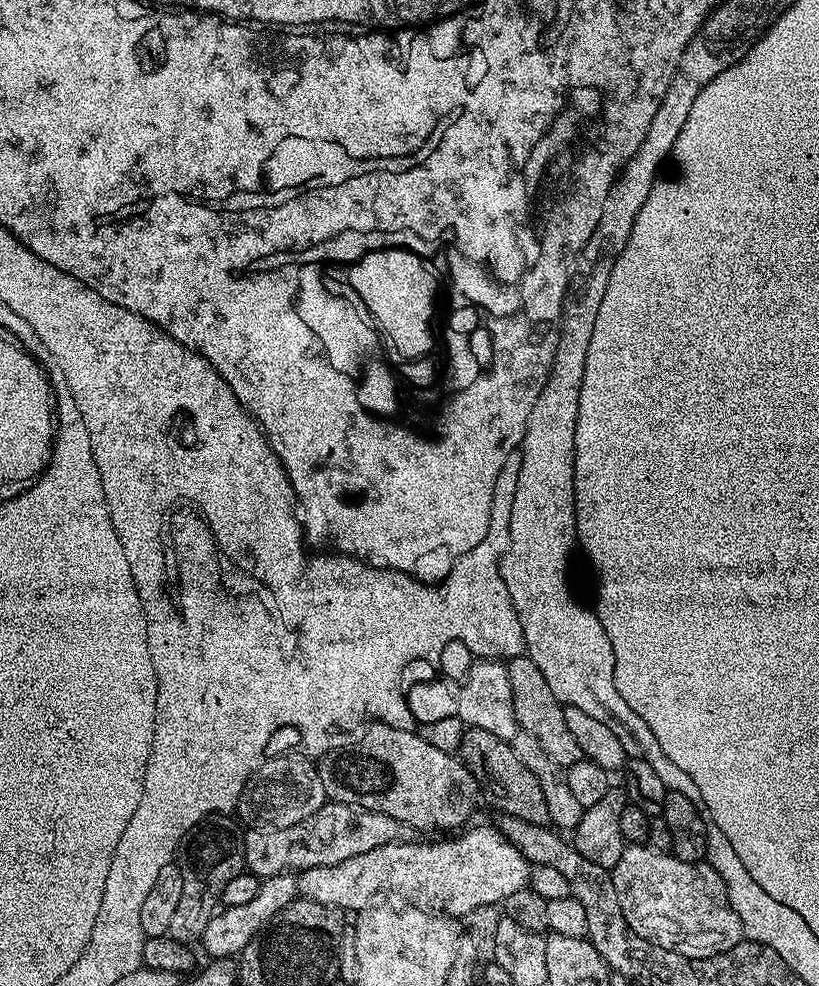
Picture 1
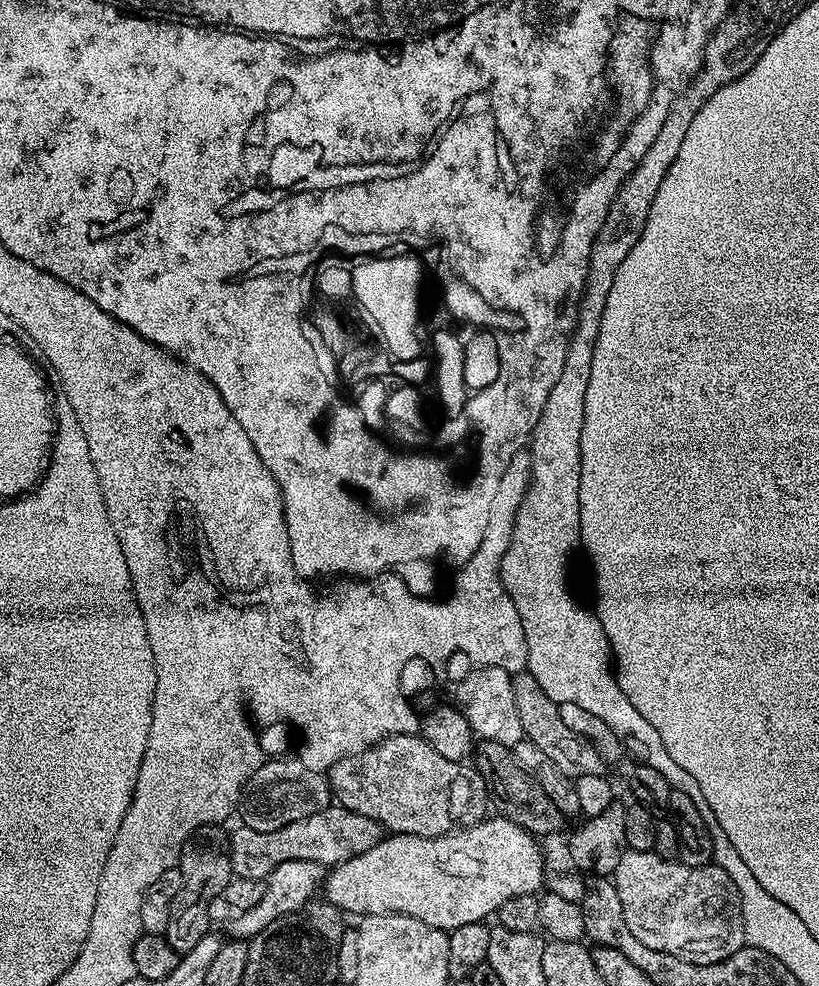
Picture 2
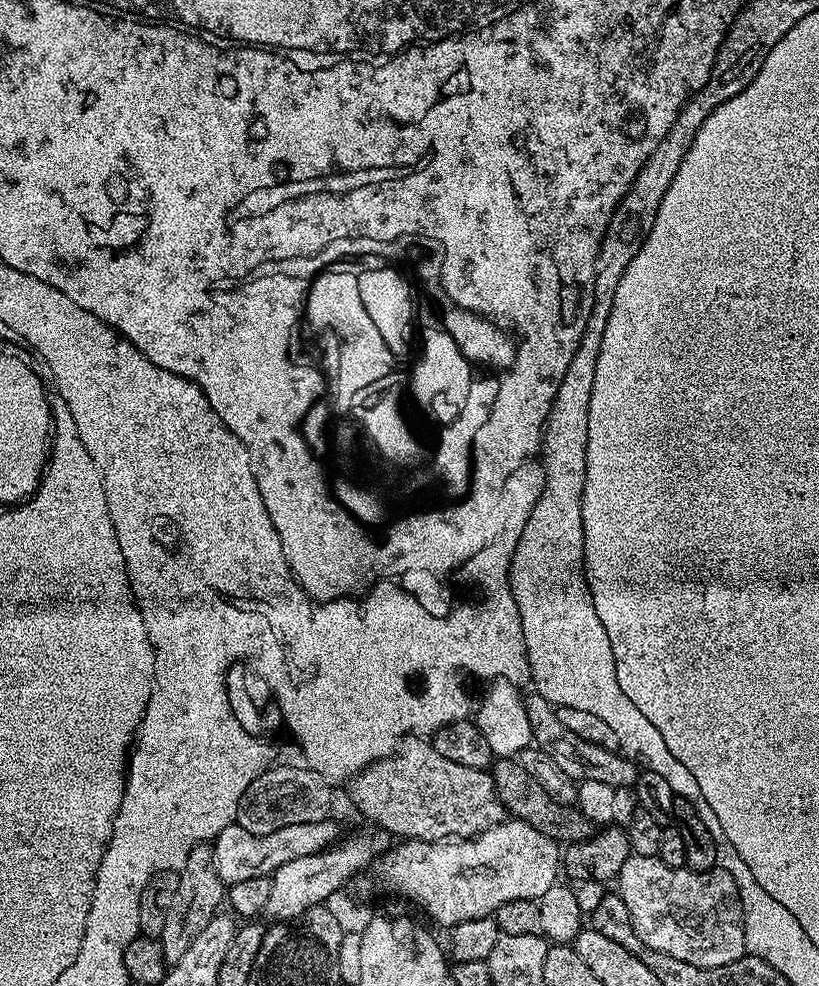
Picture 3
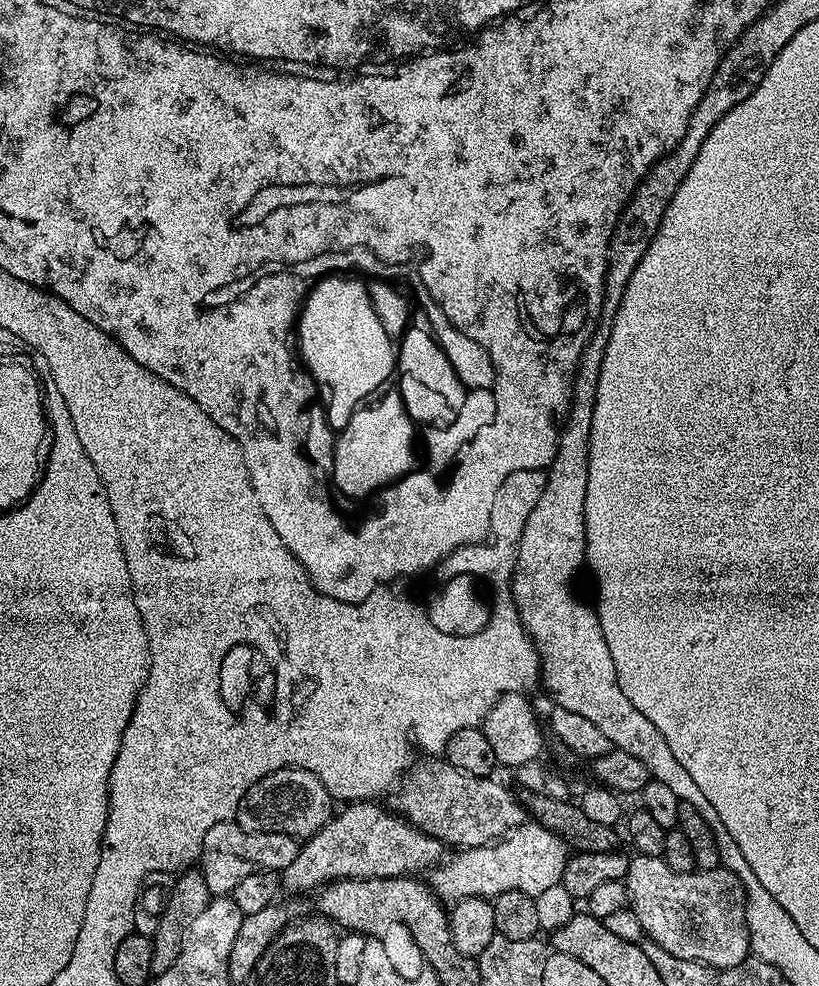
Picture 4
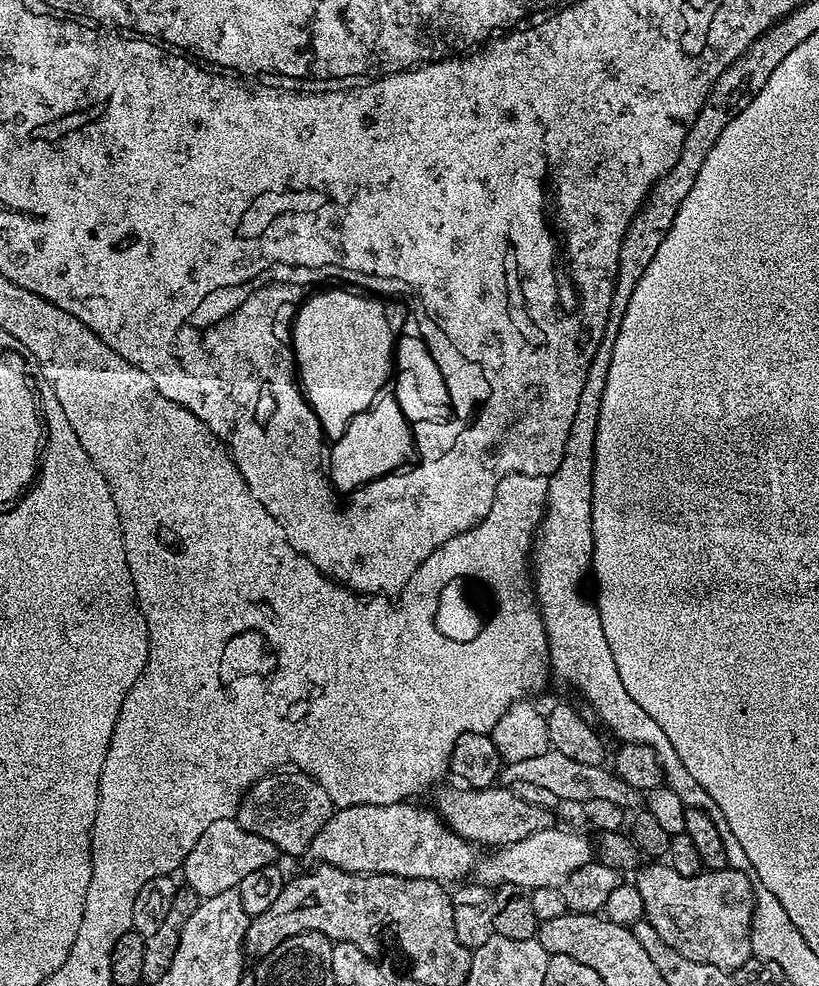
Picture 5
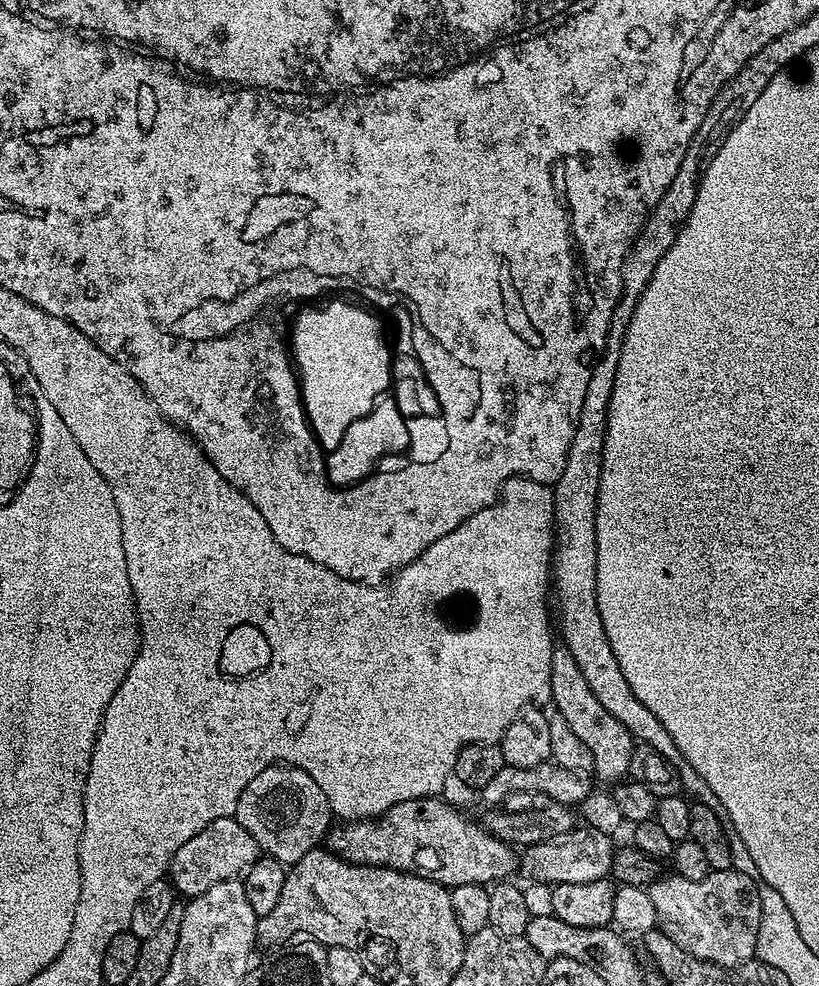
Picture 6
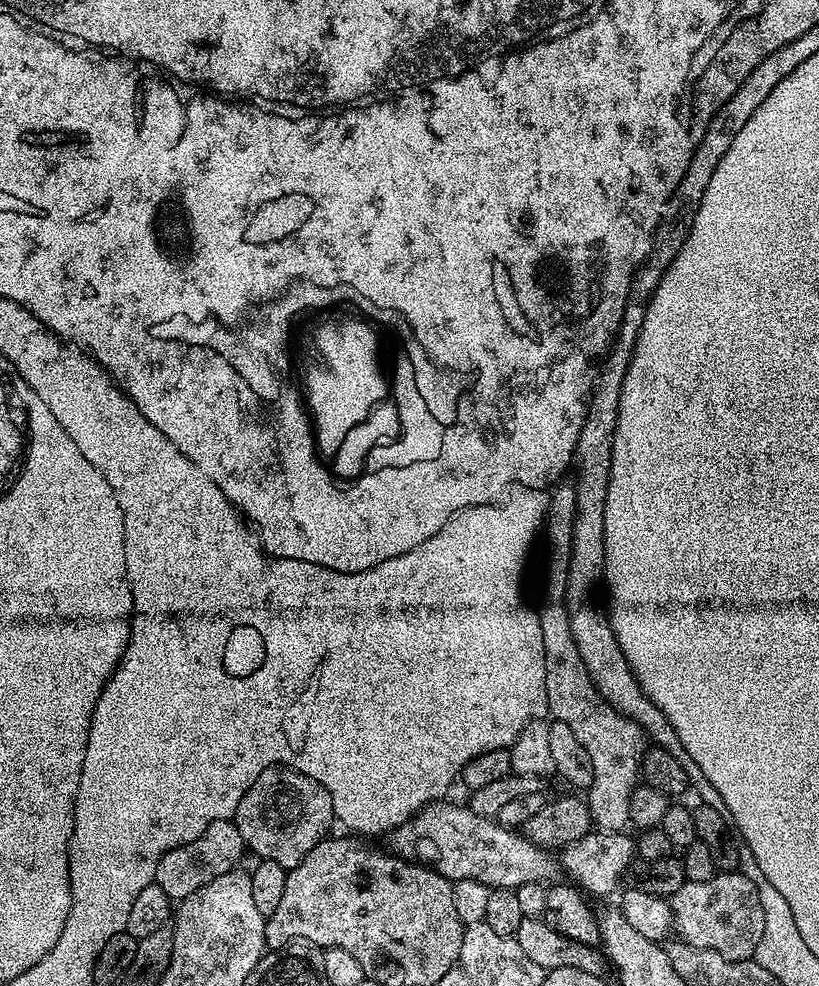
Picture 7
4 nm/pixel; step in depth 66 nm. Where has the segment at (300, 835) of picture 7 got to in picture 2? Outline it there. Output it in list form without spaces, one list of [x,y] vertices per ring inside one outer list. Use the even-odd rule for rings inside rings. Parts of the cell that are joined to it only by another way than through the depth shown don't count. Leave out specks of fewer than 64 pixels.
[[[297,758],[268,759],[265,764],[246,782],[240,798],[239,807],[244,808],[243,827],[253,828],[259,832],[282,830],[282,826],[290,826],[290,822],[298,822],[320,808],[327,808],[330,804],[330,789],[328,781],[319,771],[304,766]]]

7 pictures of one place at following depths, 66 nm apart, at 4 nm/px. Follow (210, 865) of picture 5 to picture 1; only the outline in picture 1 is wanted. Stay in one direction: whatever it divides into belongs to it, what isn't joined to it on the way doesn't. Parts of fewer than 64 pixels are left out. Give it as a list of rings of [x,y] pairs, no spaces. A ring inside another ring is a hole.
[[[326,802],[310,818],[302,822],[294,822],[294,826],[265,830],[259,826],[244,832],[244,863],[247,871],[261,878],[280,876],[283,872],[295,873],[297,870],[330,866],[338,862],[346,862],[346,858],[354,858],[354,854],[366,854],[366,850],[378,850],[378,846],[386,846],[398,840],[413,839],[414,829],[390,818],[381,812],[369,808],[359,808],[357,804],[337,804]]]

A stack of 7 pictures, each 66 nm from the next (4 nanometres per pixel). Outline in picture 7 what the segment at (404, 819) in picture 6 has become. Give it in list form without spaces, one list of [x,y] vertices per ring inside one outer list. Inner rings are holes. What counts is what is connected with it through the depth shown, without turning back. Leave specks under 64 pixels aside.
[[[437,802],[426,804],[412,819],[390,833],[391,851],[401,860],[434,868],[453,882],[477,880],[489,888],[515,890],[523,884],[542,884],[561,879],[562,868],[551,851],[539,848],[519,831],[503,828],[495,819],[474,814],[470,806]]]

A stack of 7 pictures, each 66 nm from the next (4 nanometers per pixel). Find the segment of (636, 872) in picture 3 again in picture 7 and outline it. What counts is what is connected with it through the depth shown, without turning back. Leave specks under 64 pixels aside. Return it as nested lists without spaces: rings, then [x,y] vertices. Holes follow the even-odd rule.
[[[743,871],[720,872],[714,878],[710,878],[710,882],[685,882],[681,888],[677,890],[672,897],[670,903],[672,906],[672,918],[674,928],[677,933],[690,946],[698,946],[706,950],[714,950],[718,954],[722,954],[728,960],[750,960],[753,959],[758,950],[758,942],[762,942],[762,930],[766,930],[766,914],[762,914],[762,898],[758,898],[758,890],[756,889],[756,880],[753,877],[743,876]]]

